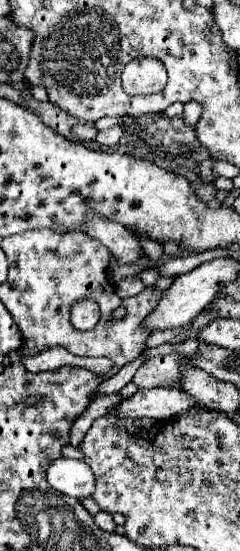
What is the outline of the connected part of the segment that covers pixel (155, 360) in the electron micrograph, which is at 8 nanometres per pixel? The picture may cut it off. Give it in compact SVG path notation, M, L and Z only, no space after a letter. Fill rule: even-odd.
M171 353L165 357L151 357L137 373L137 387L175 387L179 385L181 373L181 353Z

